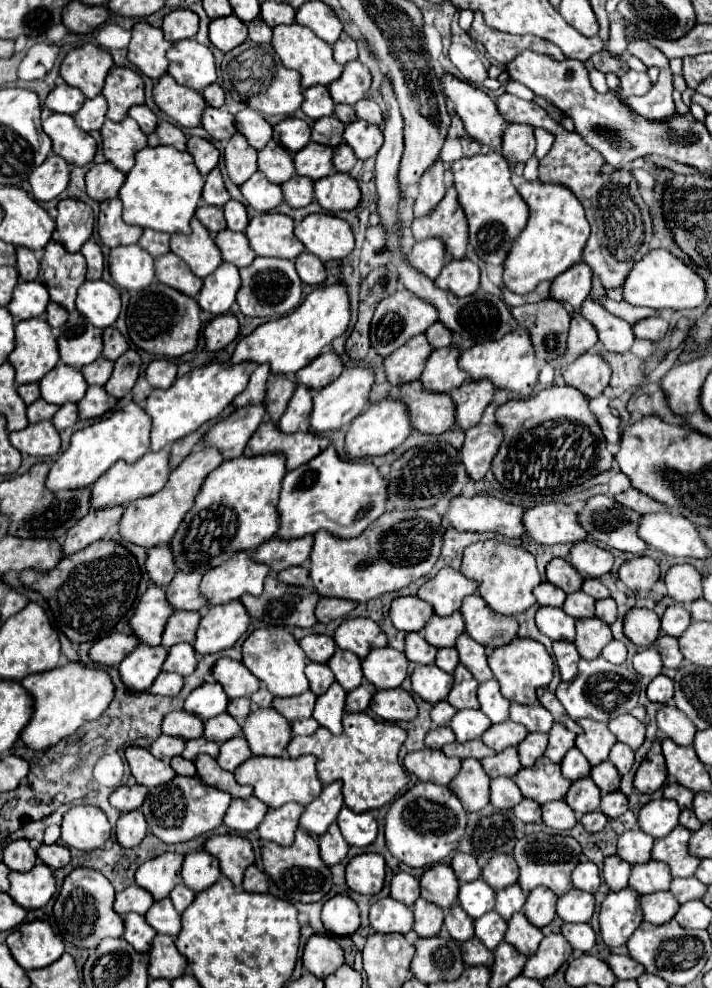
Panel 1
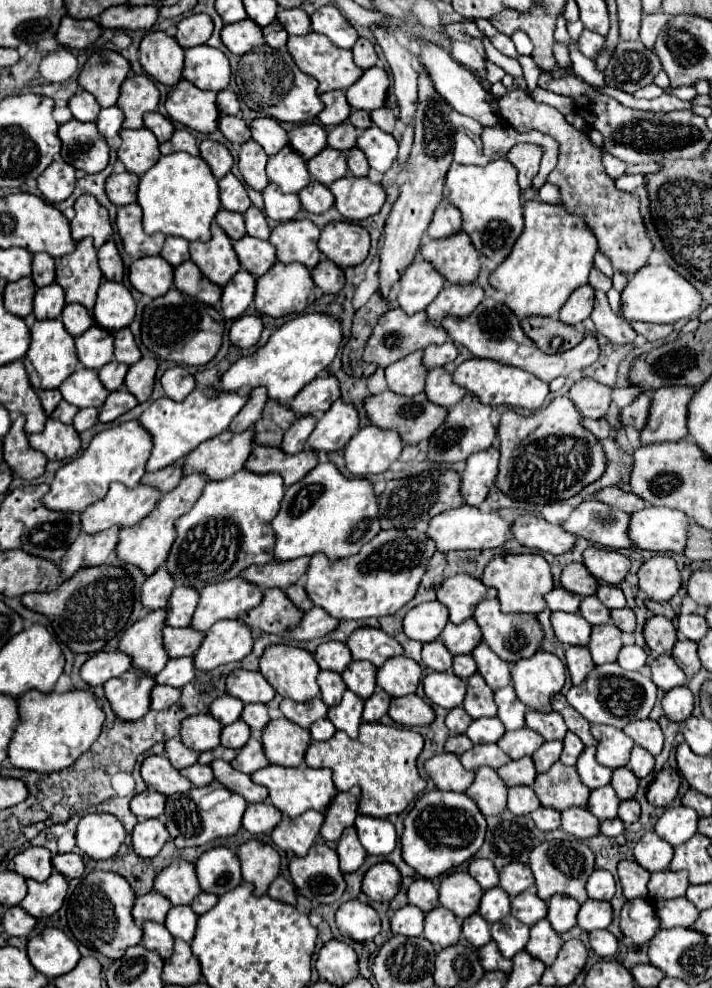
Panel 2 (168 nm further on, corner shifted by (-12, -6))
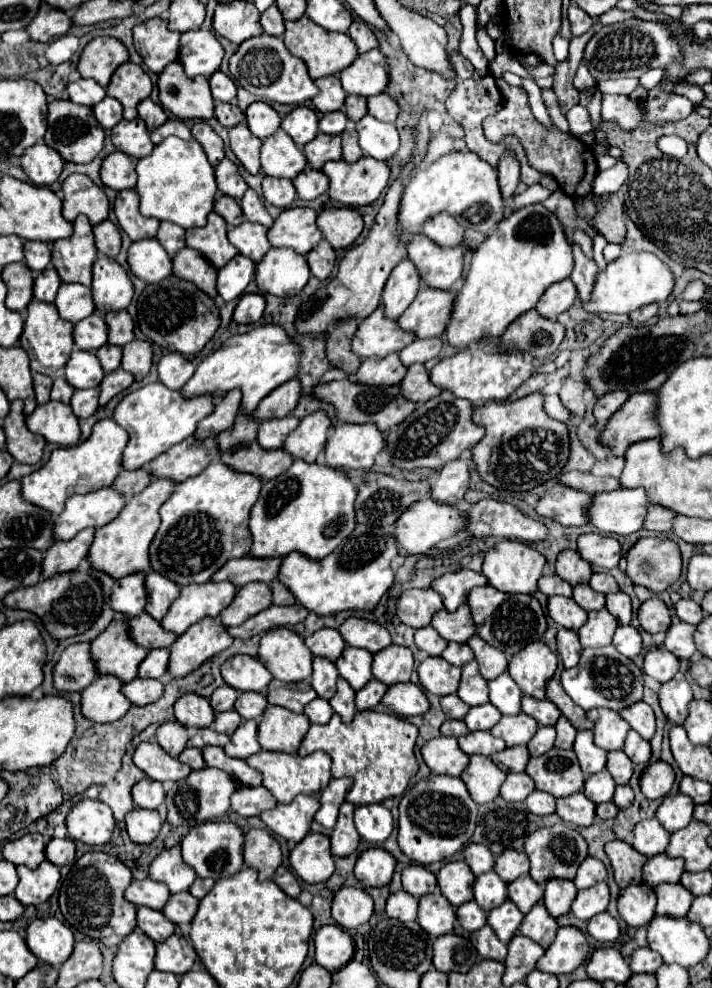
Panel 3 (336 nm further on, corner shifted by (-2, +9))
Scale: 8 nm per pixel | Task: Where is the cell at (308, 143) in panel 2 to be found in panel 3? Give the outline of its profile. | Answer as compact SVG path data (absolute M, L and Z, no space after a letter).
M297 106L293 112L289 112L283 118L281 128L295 140L297 146L305 146L319 132L319 118L317 118L315 110L307 108L307 106Z

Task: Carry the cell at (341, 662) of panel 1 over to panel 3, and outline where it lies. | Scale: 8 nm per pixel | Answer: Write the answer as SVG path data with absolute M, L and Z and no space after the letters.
M345 648L341 658L335 662L341 678L345 678L353 690L361 690L371 678L371 662L373 654L363 648Z

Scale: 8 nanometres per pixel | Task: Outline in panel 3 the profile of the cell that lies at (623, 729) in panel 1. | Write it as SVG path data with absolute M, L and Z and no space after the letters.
M637 702L625 710L619 712L635 732L639 732L645 740L651 740L655 734L655 714L651 710L649 704L645 702Z

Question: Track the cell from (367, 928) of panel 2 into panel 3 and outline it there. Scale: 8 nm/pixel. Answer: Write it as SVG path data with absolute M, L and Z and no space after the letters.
M341 886L333 896L331 914L339 926L359 928L373 914L373 898L361 888Z

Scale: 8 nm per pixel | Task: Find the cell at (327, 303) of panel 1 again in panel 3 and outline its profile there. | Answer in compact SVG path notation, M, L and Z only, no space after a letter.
M259 326L245 334L231 336L221 344L217 352L207 356L195 370L193 378L181 388L181 394L185 398L193 396L225 396L231 390L241 390L241 414L251 414L257 404L273 392L283 382L295 378L297 366L299 366L299 346L291 342L291 338L285 334L281 326Z

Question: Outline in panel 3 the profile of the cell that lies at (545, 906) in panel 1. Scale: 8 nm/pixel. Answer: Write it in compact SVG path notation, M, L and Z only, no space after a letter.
M547 880L545 882L543 904L547 912L551 912L555 918L571 910L575 896L577 896L577 888L571 880Z

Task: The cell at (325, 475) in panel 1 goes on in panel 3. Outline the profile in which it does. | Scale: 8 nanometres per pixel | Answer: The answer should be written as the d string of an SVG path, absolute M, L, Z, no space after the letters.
M295 460L287 472L281 476L263 482L259 500L251 508L249 518L249 532L251 532L251 550L249 556L253 558L275 558L287 556L289 552L301 552L311 560L321 560L331 554L355 528L355 510L353 502L357 496L357 488L347 480L341 470L333 470L321 464L307 464L303 460Z

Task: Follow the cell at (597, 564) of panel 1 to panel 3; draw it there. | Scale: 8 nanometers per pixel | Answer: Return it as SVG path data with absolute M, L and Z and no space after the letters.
M583 534L579 536L579 554L593 566L615 568L621 560L621 544L613 536Z

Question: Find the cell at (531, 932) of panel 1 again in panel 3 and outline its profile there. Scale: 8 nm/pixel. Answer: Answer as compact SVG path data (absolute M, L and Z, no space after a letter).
M539 902L539 904L533 906L533 910L529 914L525 914L519 932L523 936L535 940L543 948L549 948L549 944L555 940L557 928L559 928L557 920L545 910L543 902Z

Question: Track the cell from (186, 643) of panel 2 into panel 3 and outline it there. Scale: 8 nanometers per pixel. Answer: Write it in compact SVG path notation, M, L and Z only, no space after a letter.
M147 612L129 618L127 630L129 630L129 638L147 650L169 648L177 640L177 636L173 632L165 632L159 626L159 622L153 620Z

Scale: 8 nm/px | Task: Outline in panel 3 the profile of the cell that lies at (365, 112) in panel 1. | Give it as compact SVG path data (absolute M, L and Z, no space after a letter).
M377 94L373 98L367 100L369 104L369 114L381 122L395 122L397 114L399 114L399 106L397 102L389 96L389 94Z

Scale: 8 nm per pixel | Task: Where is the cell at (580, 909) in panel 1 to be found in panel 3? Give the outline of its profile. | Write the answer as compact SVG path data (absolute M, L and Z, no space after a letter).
M601 882L587 890L579 890L571 912L581 920L589 920L595 914L605 912L607 906L609 906L609 886L607 882Z

